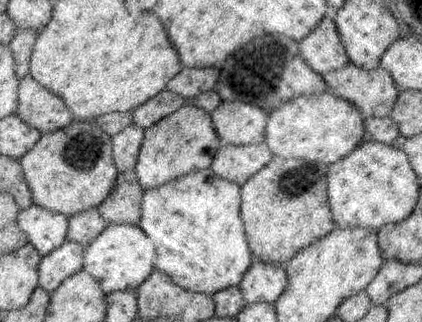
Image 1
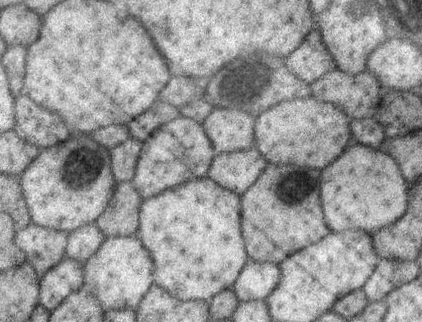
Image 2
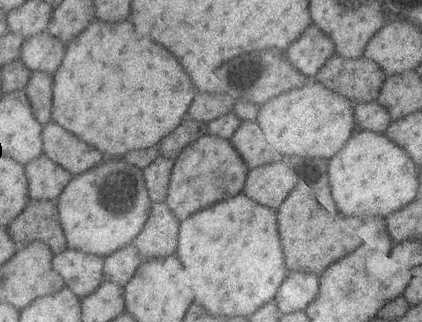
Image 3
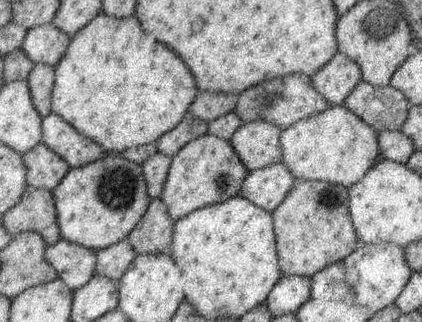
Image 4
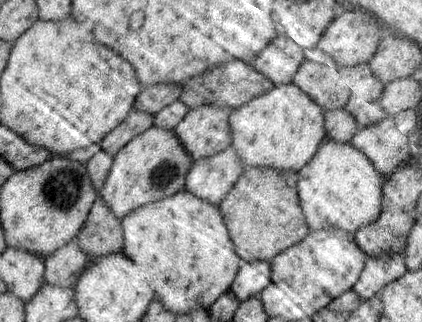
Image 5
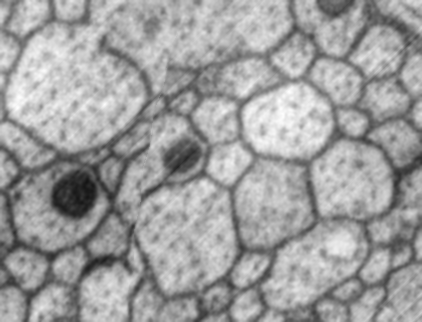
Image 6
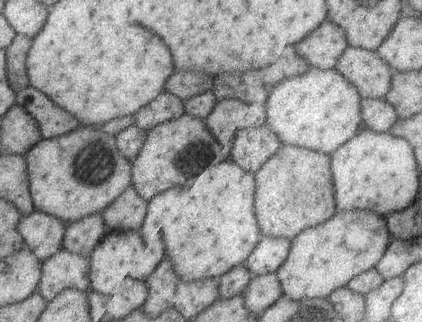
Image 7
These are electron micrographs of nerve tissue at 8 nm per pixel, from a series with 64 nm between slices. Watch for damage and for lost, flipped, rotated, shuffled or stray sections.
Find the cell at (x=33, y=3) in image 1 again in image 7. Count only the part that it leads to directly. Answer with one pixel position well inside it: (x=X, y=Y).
(x=25, y=15)

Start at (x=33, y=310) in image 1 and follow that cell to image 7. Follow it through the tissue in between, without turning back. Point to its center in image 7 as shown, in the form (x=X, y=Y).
(x=16, y=321)

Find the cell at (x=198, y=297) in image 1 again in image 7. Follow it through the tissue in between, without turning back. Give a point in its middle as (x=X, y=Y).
(x=165, y=289)

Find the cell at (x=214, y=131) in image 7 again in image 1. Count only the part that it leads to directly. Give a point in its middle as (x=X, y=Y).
(x=238, y=126)

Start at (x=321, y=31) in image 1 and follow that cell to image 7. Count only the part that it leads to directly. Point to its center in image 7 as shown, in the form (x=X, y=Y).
(x=321, y=49)

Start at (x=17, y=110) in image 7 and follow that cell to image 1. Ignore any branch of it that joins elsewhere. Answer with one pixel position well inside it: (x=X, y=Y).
(x=14, y=139)

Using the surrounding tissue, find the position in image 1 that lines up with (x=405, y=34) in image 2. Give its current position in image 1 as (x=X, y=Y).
(x=416, y=32)

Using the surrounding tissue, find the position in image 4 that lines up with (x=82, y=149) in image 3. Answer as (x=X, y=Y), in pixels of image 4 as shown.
(x=83, y=142)

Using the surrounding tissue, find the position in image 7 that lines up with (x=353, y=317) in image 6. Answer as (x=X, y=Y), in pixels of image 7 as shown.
(x=370, y=309)

